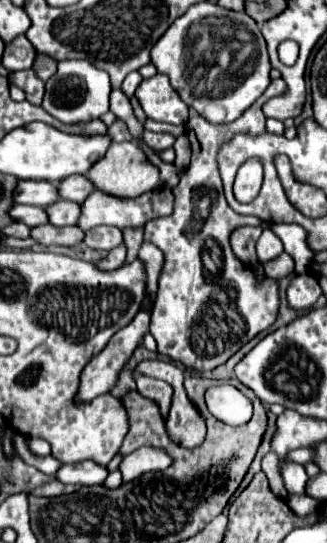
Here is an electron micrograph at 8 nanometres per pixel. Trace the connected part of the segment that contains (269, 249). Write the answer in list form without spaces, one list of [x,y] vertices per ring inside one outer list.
[[[264,229],[262,237],[258,239],[258,259],[264,263],[264,261],[270,261],[270,259],[276,259],[284,249],[282,249],[282,241],[278,241],[278,237],[274,237],[274,233],[270,233],[270,229]]]

